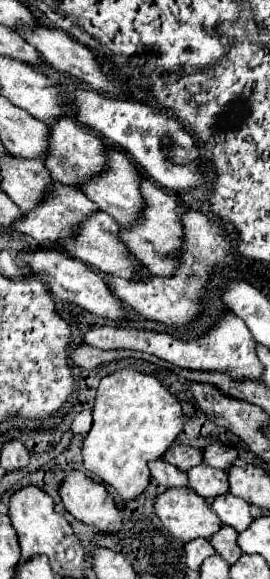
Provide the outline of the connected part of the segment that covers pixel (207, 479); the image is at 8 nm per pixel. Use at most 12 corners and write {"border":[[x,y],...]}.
{"border":[[205,463],[187,471],[189,487],[205,499],[229,491],[227,473]]}

